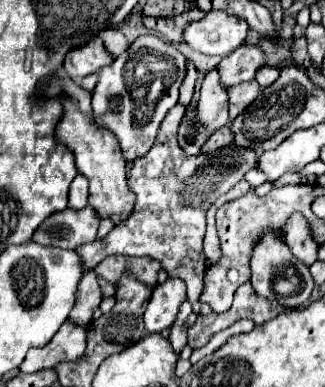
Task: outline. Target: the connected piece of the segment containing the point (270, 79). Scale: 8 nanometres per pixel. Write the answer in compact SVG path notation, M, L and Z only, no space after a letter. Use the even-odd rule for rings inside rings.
M266 65L266 67L262 67L262 69L256 73L256 81L258 81L262 87L268 87L268 85L272 85L272 83L278 79L278 75L280 75L278 69Z

